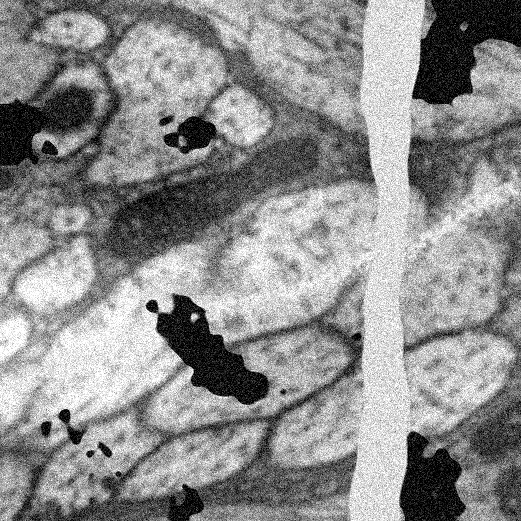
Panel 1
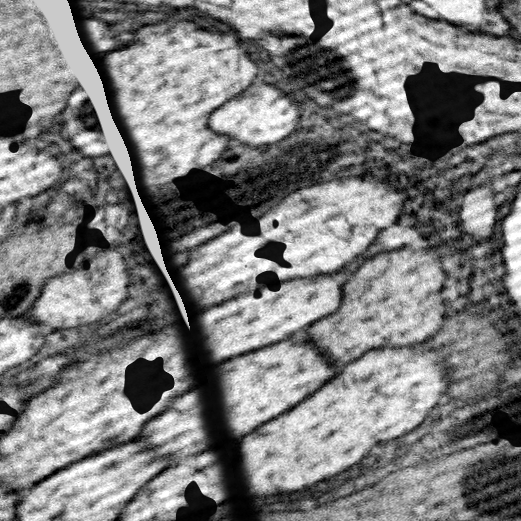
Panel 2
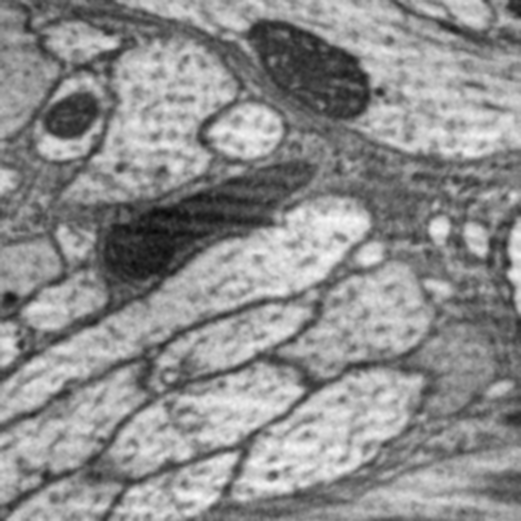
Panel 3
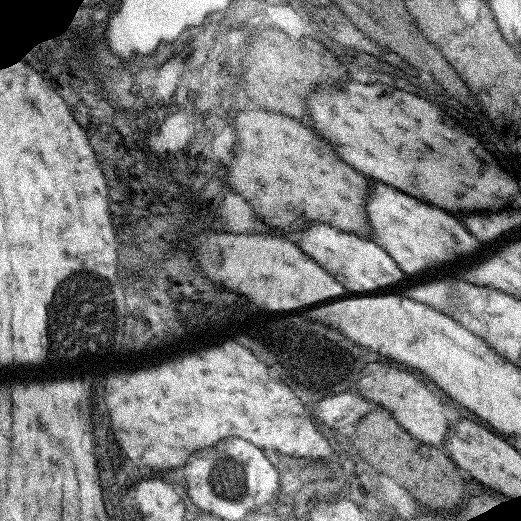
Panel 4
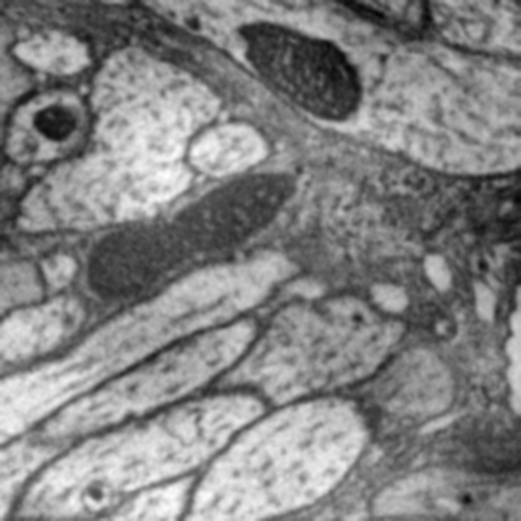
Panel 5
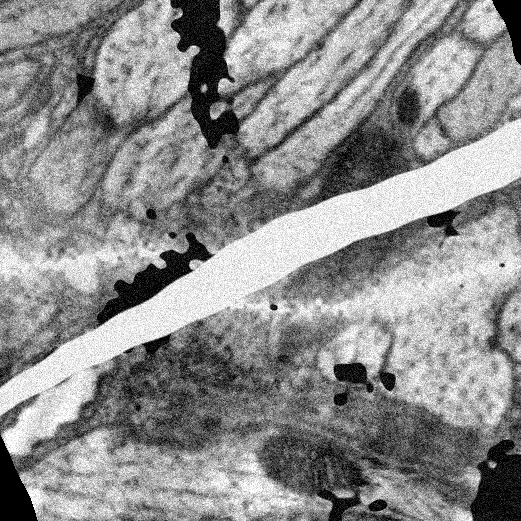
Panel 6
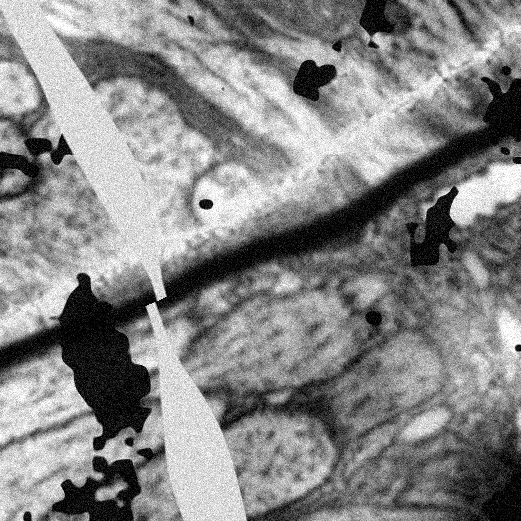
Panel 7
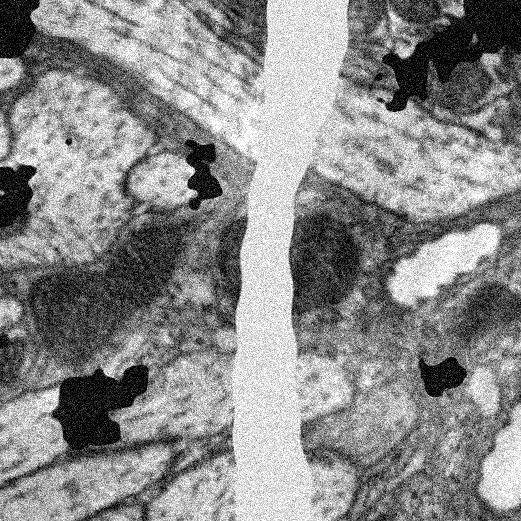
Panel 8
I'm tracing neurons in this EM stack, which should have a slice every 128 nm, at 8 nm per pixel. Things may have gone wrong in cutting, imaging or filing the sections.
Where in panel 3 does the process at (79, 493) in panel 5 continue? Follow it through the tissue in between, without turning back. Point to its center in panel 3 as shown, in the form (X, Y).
(221, 413)

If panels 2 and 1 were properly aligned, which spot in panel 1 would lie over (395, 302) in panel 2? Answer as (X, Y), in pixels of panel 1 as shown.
(425, 300)

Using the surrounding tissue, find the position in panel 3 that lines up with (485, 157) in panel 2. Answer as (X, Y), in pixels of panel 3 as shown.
(484, 160)

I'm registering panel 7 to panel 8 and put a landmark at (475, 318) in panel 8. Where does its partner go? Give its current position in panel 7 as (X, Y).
(483, 278)

